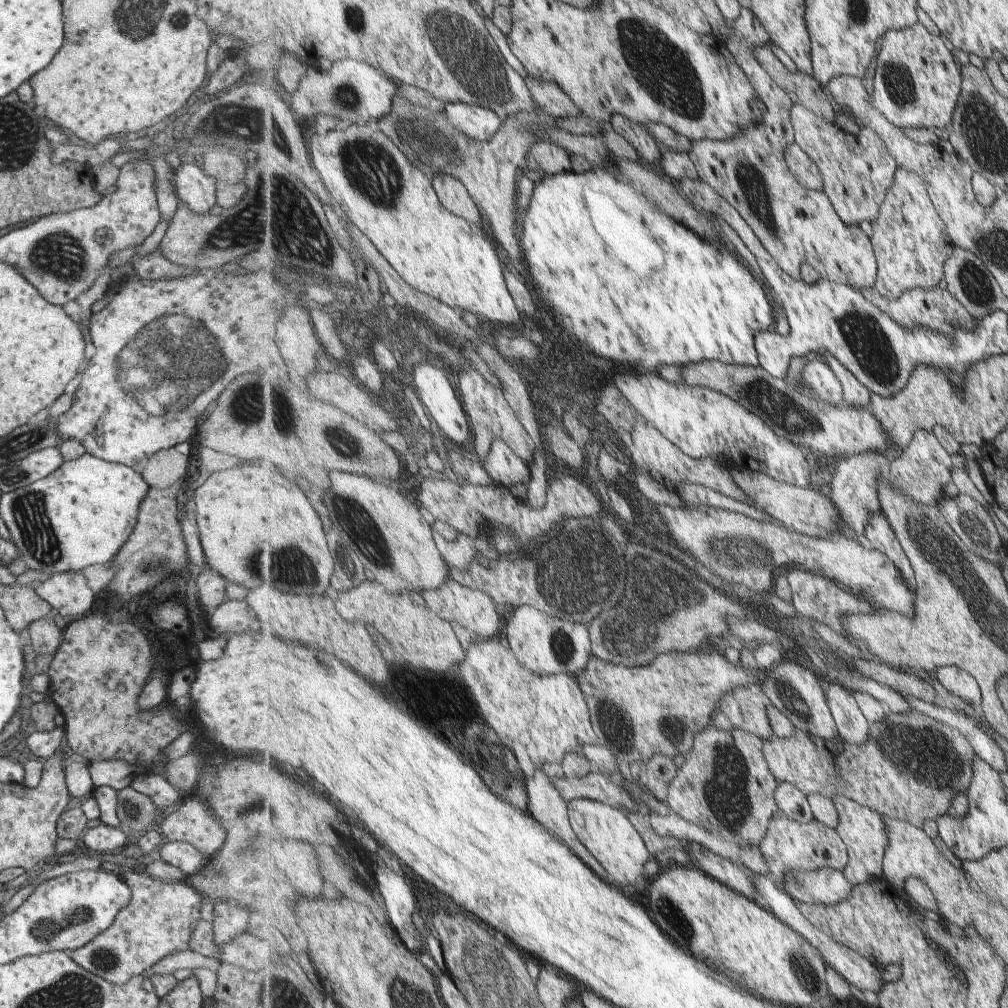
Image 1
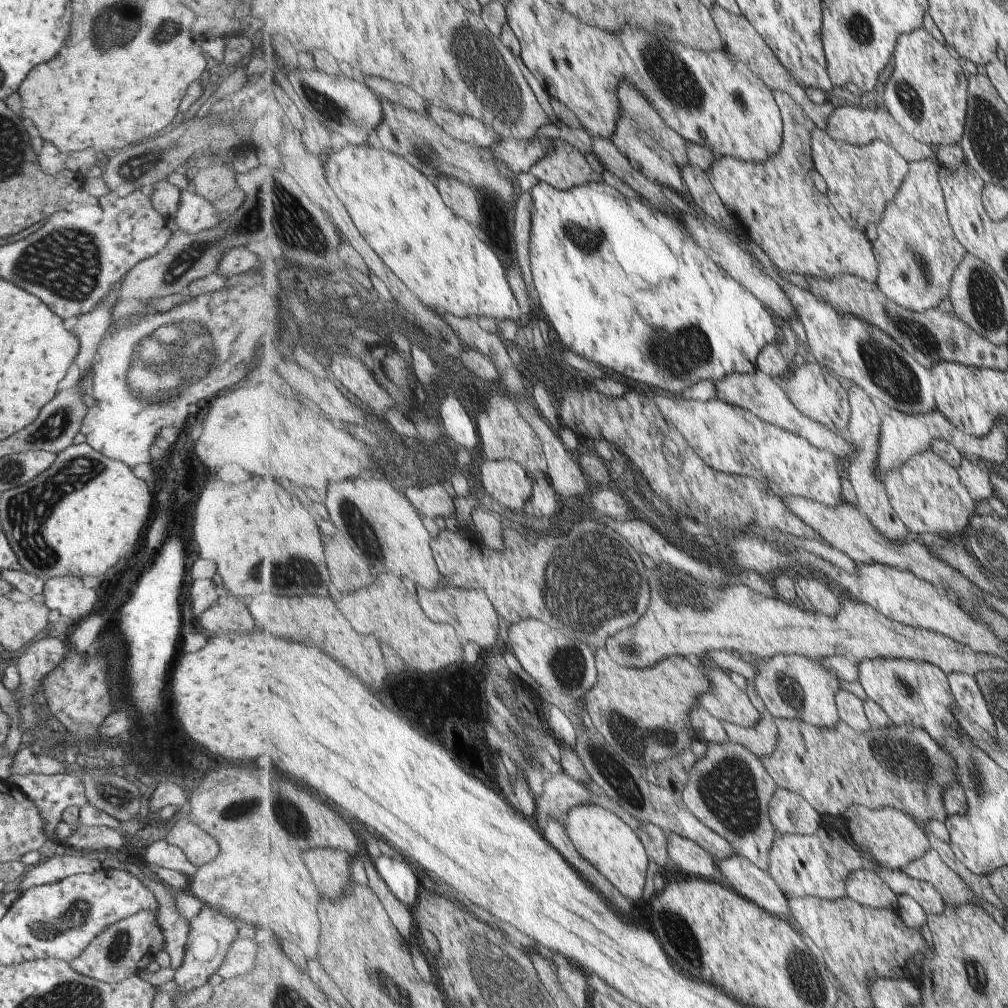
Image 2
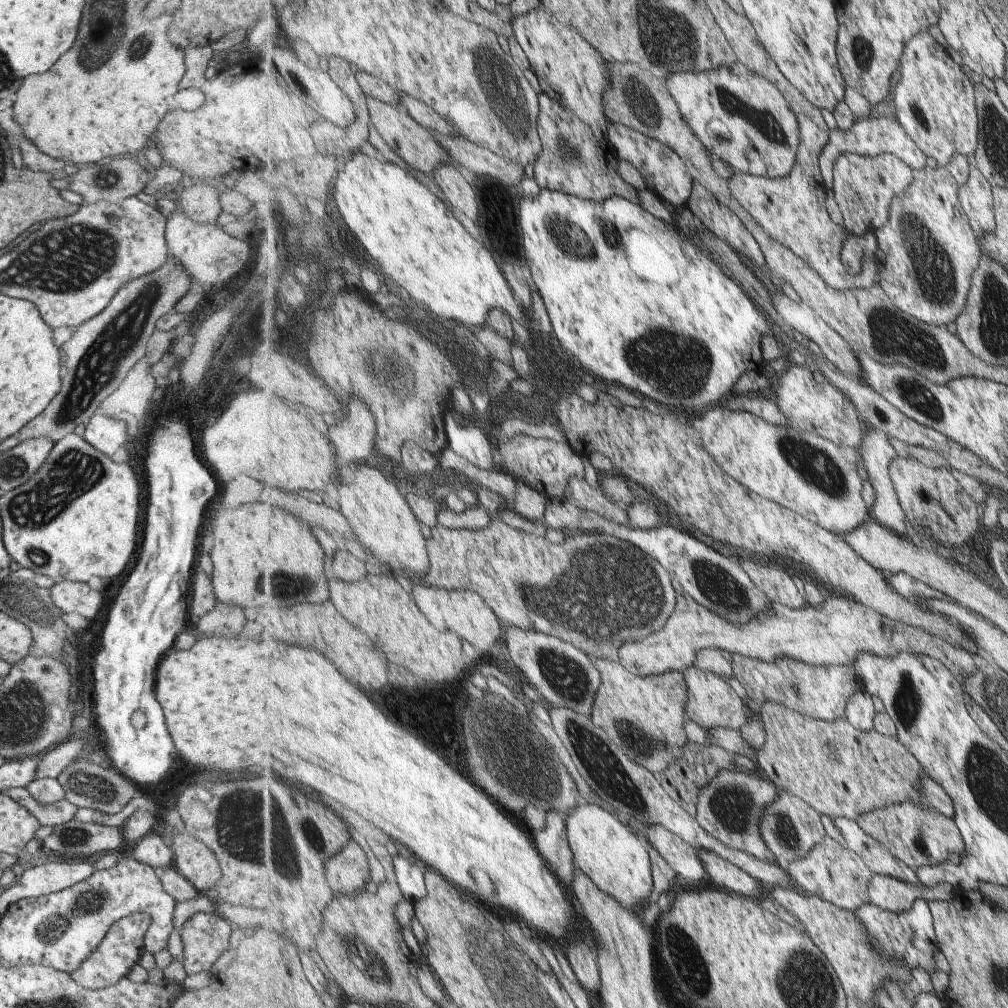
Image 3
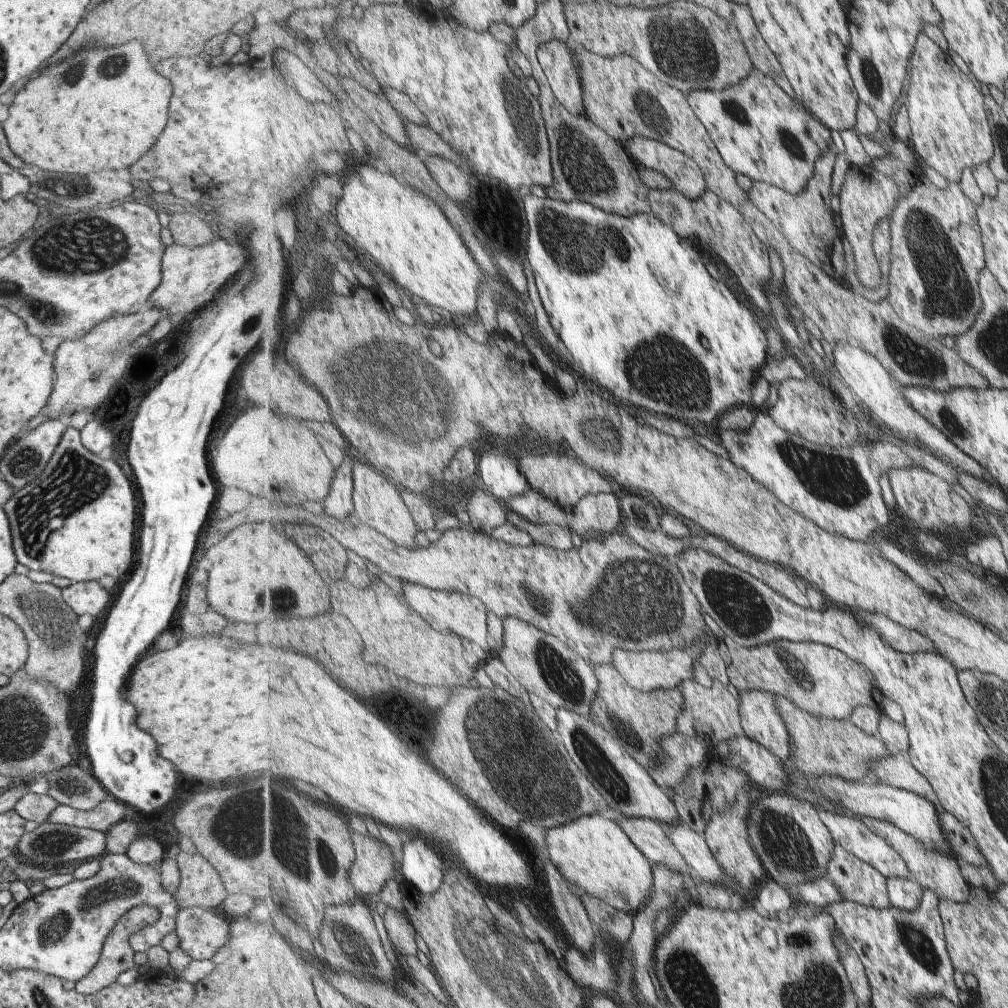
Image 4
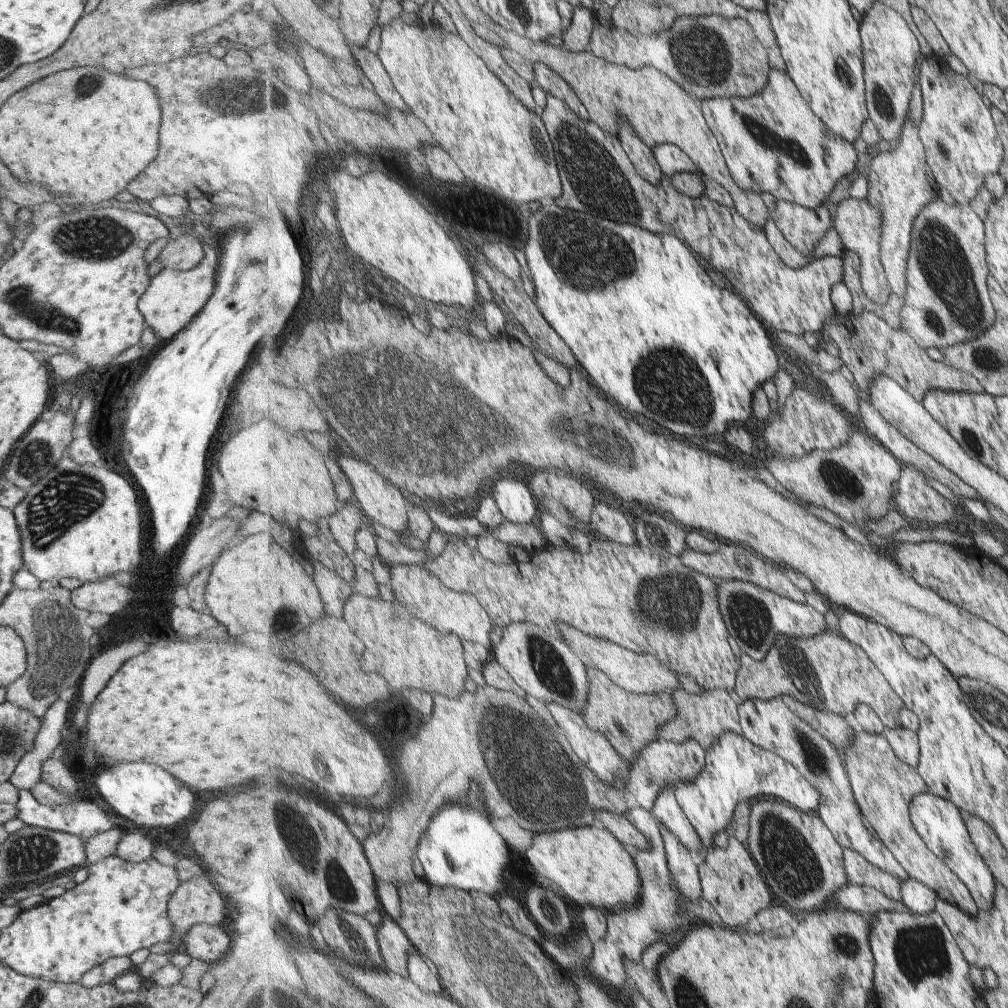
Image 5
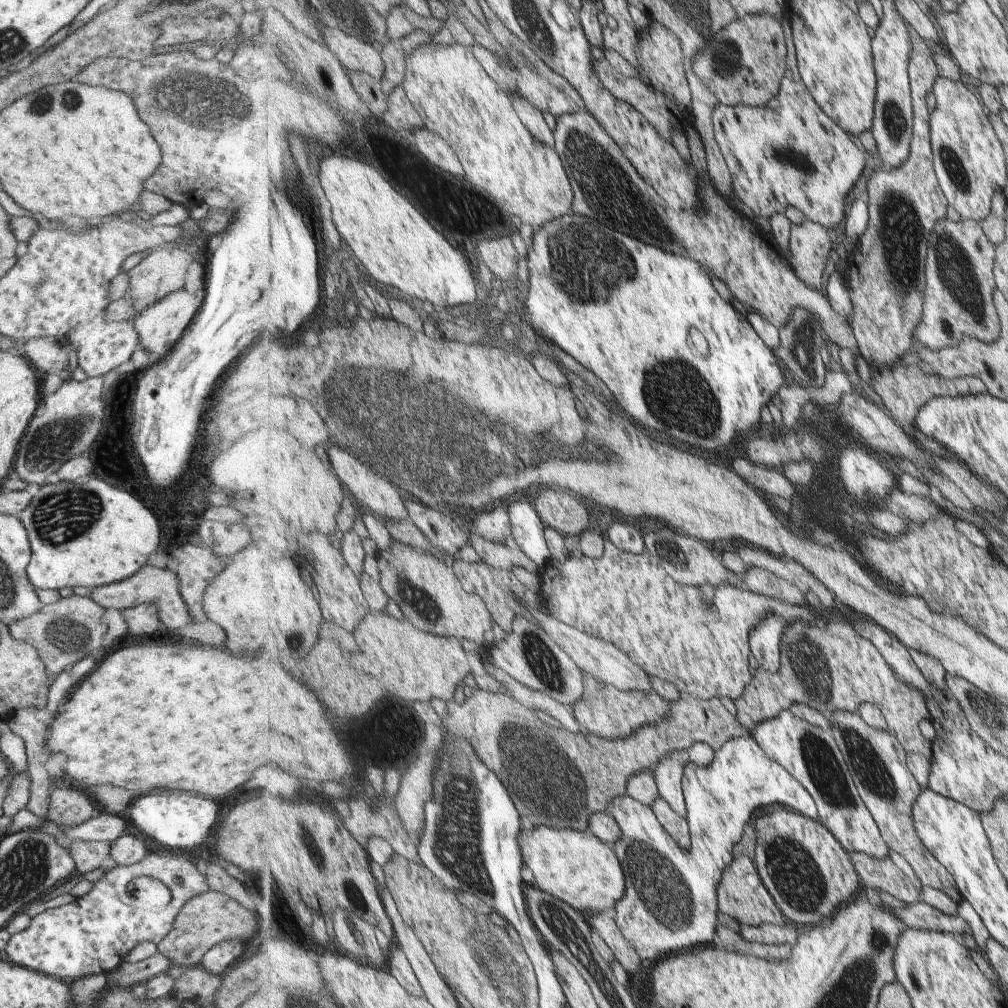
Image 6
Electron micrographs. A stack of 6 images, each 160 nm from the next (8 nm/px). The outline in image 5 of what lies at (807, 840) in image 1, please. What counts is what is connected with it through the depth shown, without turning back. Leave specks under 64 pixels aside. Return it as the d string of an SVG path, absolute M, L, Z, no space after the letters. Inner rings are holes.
M846 850L846 871L851 885L873 887L897 902L902 900L902 880L875 866L859 852Z

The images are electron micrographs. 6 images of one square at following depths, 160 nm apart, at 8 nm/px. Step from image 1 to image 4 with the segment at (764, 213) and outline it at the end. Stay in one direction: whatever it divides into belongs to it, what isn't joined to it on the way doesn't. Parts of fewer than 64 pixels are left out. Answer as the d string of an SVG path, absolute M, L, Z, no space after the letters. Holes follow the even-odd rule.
M830 143L830 148L824 151L815 167L815 174L808 183L808 188L801 194L794 195L778 186L754 182L748 192L753 204L767 215L767 218L779 229L782 235L811 262L823 267L829 276L846 283L846 254L842 237L837 234L835 222L833 222L833 210L831 209L831 180L835 172L836 148Z

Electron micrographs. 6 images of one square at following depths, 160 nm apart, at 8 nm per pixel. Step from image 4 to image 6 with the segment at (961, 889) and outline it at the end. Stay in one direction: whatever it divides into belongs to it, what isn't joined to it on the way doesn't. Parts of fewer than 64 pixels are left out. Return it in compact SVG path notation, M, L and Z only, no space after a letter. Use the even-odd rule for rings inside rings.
M834 711L831 724L834 737L838 739L838 745L842 747L842 753L850 765L858 791L876 818L890 849L907 860L923 886L943 891L959 903L962 896L953 877L927 850L914 827L913 807L923 788L909 768L910 752L893 733L871 726L859 712Z

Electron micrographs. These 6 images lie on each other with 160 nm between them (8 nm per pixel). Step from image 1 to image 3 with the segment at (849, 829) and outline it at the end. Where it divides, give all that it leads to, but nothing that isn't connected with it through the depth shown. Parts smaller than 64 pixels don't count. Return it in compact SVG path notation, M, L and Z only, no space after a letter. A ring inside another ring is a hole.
M917 801L895 805L879 806L863 813L857 821L867 834L881 841L893 854L918 871L927 865L947 863L947 855L962 854L965 850L963 839L952 817L947 817L935 808L927 808Z

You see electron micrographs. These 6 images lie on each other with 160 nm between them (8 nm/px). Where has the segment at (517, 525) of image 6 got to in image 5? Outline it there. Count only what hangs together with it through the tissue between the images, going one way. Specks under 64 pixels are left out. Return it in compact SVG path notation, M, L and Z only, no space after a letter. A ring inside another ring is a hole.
M499 479L494 488L494 498L507 521L518 525L535 525L538 523L541 506L537 502L529 485L523 482Z

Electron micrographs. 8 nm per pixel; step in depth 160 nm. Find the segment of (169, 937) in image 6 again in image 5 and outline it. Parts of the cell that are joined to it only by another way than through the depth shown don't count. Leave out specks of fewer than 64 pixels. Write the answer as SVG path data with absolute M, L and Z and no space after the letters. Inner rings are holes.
M201 874L199 877L191 878L177 885L174 893L168 898L166 911L172 926L172 937L168 941L157 942L157 944L149 946L149 953L161 954L167 952L173 954L182 951L183 936L190 927L199 923L205 923L206 925L221 924L226 919L225 897L217 890L207 875Z

